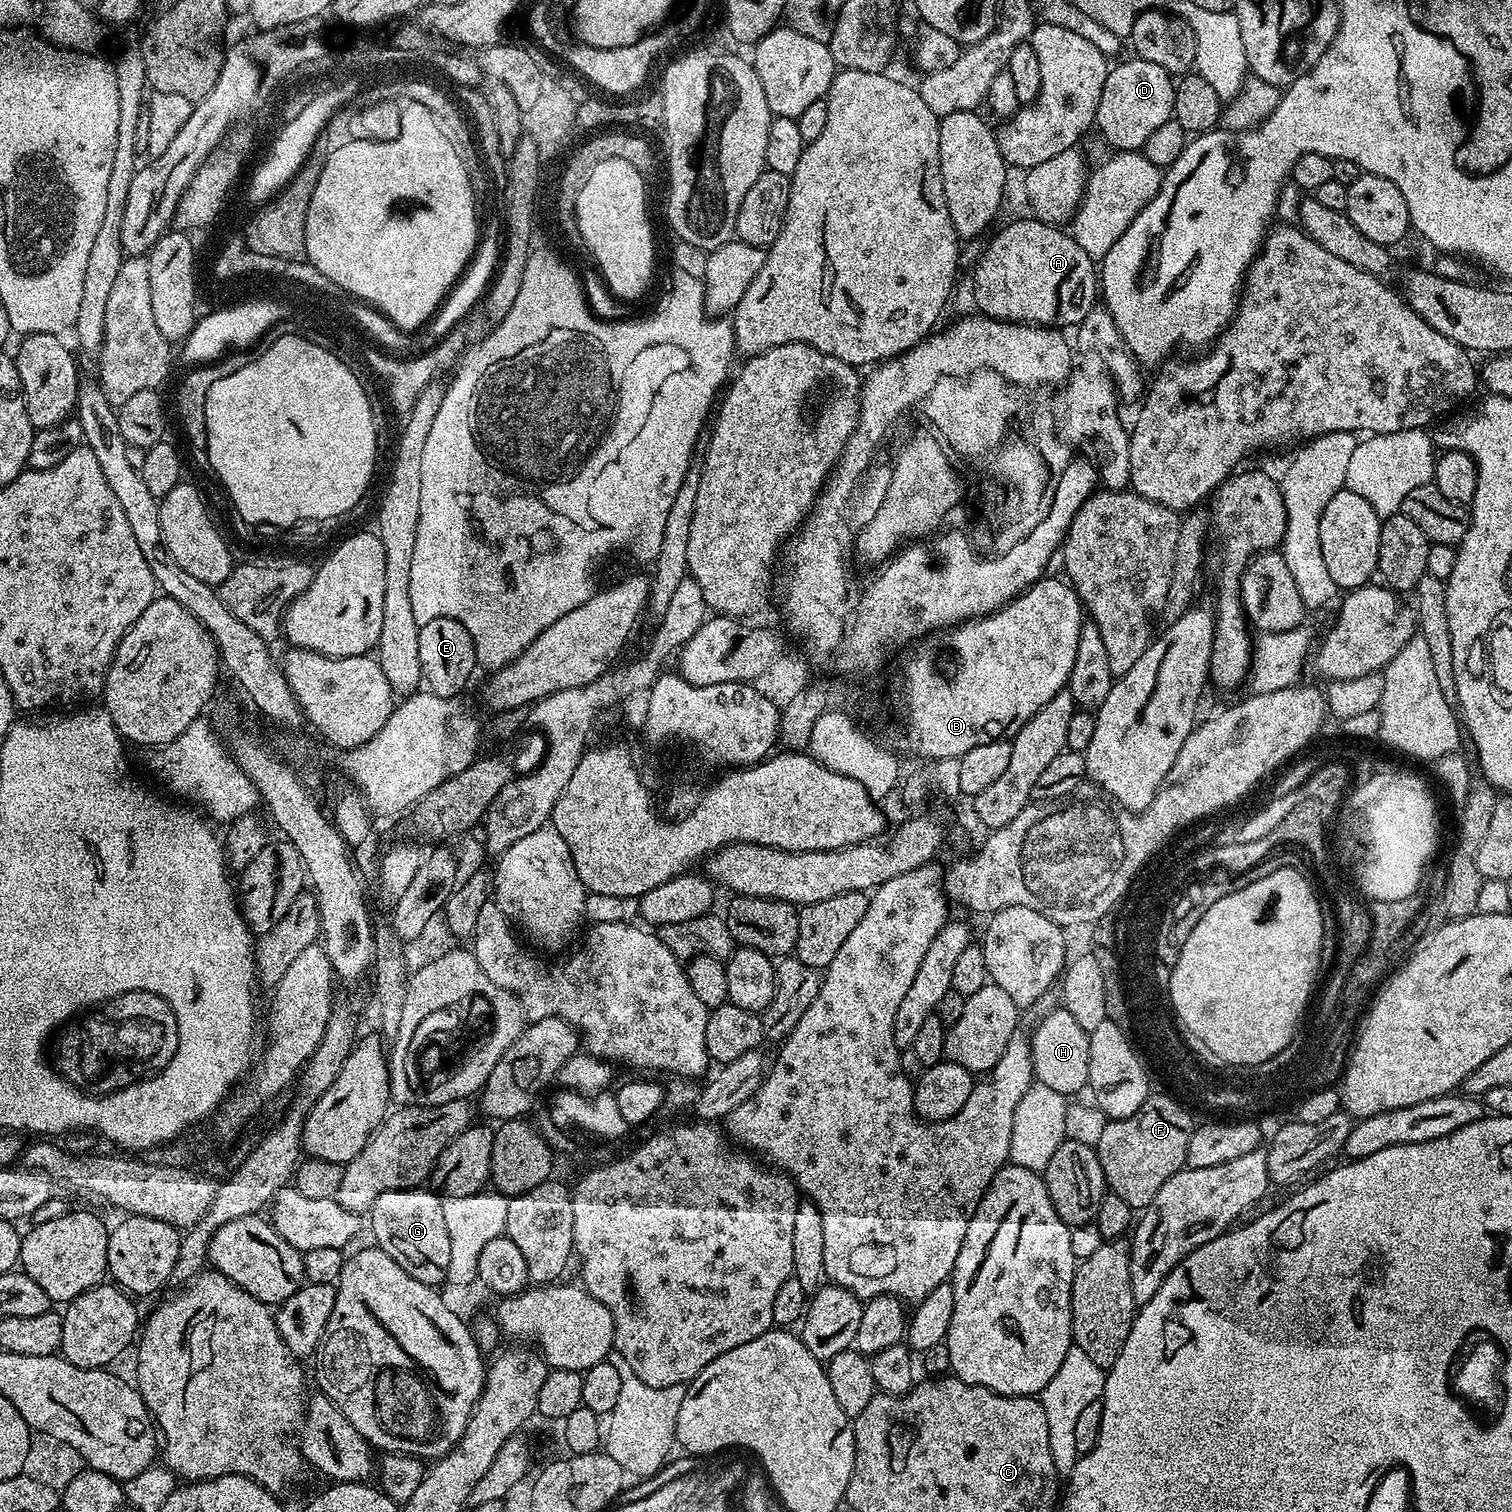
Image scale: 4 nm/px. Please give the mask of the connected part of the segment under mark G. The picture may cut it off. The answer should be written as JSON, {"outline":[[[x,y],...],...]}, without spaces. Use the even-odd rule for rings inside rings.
{"outline":[[[423,1187],[403,1188],[382,1194],[370,1210],[372,1216],[372,1232],[376,1235],[375,1243],[390,1258],[394,1258],[418,1282],[440,1286],[448,1280],[450,1270],[450,1230],[446,1230],[446,1214],[444,1213],[444,1200],[435,1191],[427,1190]]]}

